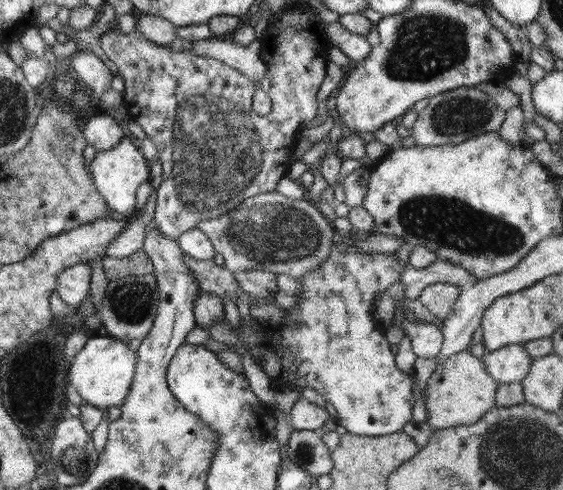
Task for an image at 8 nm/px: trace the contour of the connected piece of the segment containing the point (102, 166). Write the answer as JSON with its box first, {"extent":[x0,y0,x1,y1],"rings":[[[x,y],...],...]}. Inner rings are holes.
{"extent":[90,135,150,218],"rings":[[[130,135],[119,139],[118,145],[106,151],[97,151],[90,164],[93,184],[107,203],[110,212],[119,218],[130,218],[136,209],[136,188],[144,181],[150,181],[149,161],[144,158],[138,142]]]}

